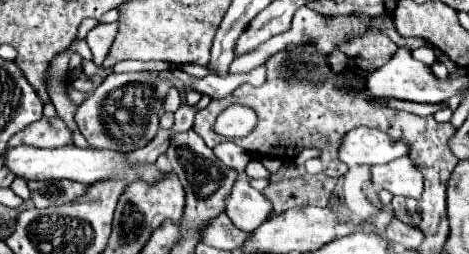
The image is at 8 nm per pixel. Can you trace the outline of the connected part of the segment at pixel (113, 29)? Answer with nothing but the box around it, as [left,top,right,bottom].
[87,22,119,66]

